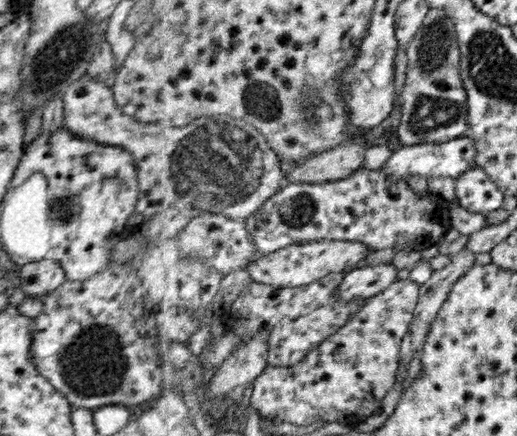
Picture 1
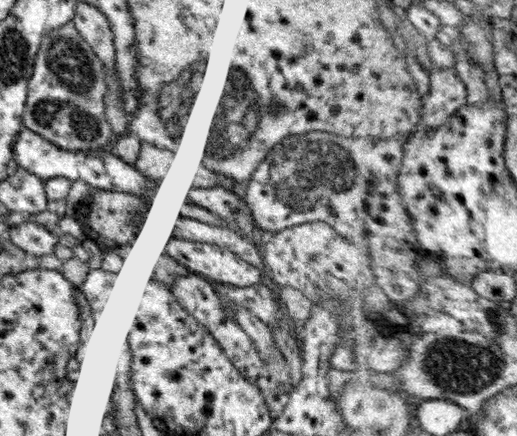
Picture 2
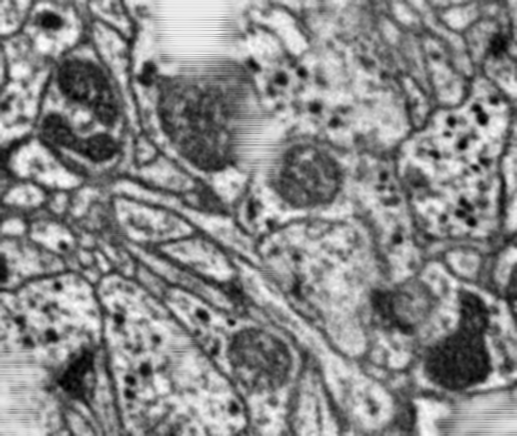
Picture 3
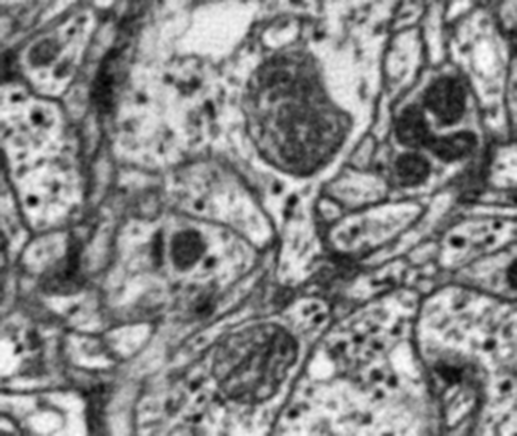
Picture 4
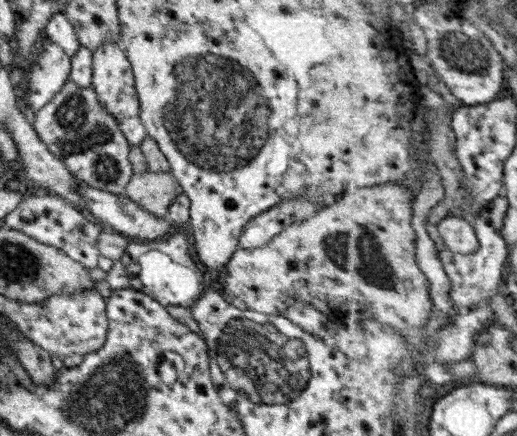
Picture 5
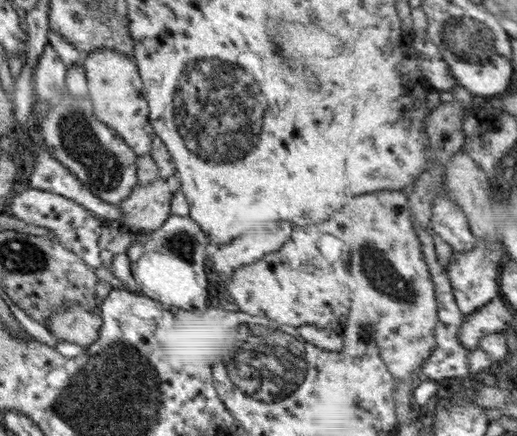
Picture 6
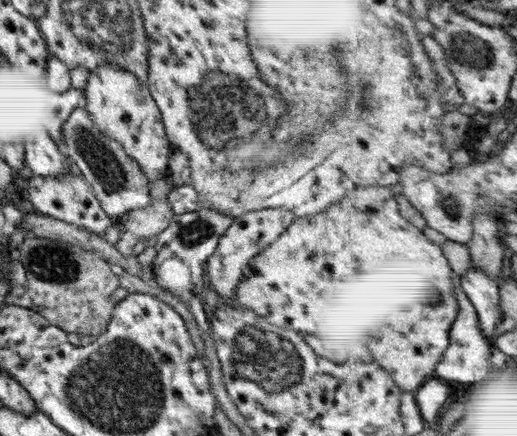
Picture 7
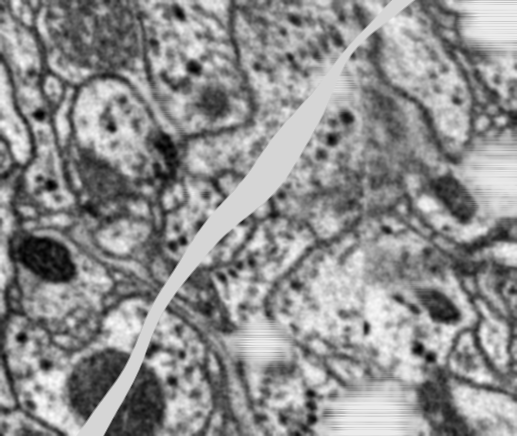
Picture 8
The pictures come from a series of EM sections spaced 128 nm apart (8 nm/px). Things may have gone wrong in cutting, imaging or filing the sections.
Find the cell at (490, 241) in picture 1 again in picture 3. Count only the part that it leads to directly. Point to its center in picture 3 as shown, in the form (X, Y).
(55, 236)

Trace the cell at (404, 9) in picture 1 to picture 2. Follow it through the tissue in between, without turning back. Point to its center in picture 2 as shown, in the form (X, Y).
(91, 24)

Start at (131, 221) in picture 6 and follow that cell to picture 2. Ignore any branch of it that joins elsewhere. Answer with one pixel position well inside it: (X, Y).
(155, 164)

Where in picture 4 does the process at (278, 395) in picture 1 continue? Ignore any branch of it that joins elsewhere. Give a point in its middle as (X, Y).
(360, 415)

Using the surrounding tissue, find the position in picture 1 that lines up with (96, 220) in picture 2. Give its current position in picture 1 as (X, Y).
(413, 223)

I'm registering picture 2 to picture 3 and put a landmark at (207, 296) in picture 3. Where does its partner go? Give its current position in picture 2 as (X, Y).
(229, 299)

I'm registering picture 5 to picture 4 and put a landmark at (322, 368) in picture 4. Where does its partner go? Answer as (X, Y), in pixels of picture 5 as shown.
(193, 366)

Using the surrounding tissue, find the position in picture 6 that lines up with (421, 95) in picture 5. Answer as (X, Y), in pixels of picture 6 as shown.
(423, 90)

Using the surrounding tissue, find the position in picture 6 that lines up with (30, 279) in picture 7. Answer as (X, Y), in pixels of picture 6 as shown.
(10, 272)

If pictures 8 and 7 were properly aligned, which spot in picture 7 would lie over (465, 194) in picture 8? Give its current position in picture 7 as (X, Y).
(451, 189)

